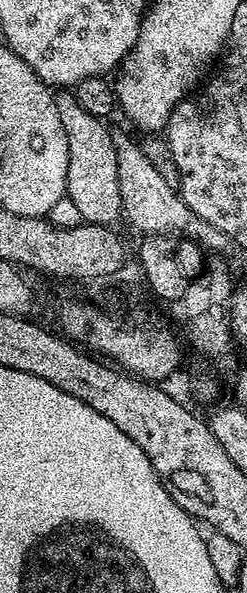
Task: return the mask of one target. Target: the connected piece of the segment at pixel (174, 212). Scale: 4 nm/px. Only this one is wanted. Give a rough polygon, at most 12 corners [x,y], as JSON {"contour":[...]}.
{"contour":[[140,146],[120,156],[125,218],[143,235],[227,245]]}

